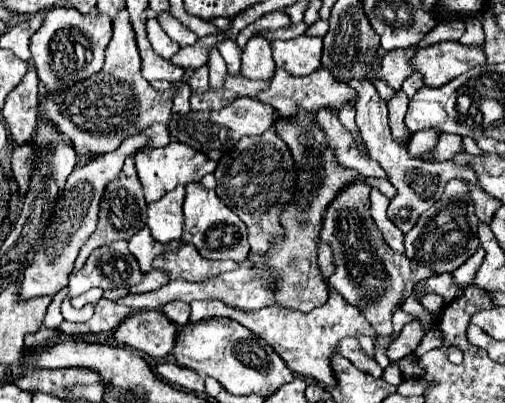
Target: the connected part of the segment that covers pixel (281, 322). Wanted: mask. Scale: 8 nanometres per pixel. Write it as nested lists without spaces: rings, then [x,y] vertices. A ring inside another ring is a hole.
[[[329,289],[327,303],[323,307],[311,309],[309,313],[293,311],[293,309],[279,307],[279,305],[271,305],[271,307],[257,309],[257,311],[241,311],[241,309],[227,307],[223,303],[213,303],[213,301],[193,301],[191,303],[191,323],[199,323],[209,317],[229,317],[233,321],[239,321],[251,333],[265,339],[281,355],[281,359],[285,359],[285,363],[289,365],[291,371],[295,371],[299,375],[307,375],[313,381],[323,381],[325,385],[335,385],[335,379],[333,379],[333,373],[329,367],[329,357],[335,353],[339,339],[343,339],[347,335],[355,337],[357,333],[371,335],[371,325],[361,315],[361,311],[357,307],[349,305],[333,289]]]

